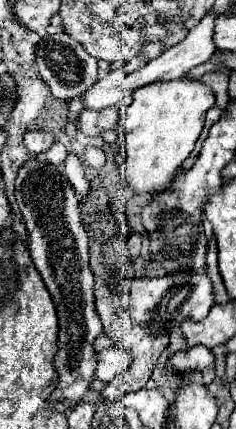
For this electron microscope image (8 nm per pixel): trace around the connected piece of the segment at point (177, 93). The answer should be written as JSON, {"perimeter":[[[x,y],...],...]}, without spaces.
{"perimeter":[[[177,79],[169,83],[151,83],[149,87],[139,87],[133,91],[133,103],[125,111],[125,127],[123,127],[123,145],[125,145],[125,161],[121,169],[125,173],[127,185],[131,193],[161,193],[169,191],[175,183],[175,175],[181,163],[189,157],[195,147],[195,141],[205,125],[205,113],[215,105],[213,91],[199,81]]]}

